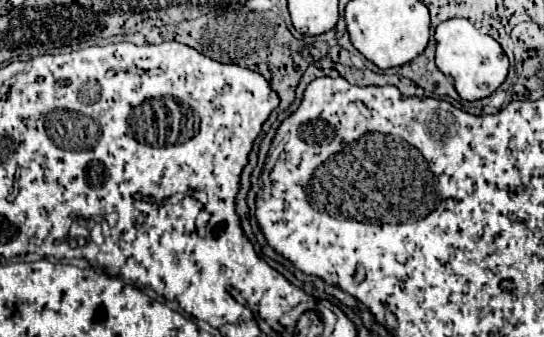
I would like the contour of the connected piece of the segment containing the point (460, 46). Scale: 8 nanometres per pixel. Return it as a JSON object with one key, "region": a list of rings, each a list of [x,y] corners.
{"region":[[[448,19],[436,27],[436,67],[454,79],[464,101],[478,101],[494,93],[506,79],[508,59],[498,41],[482,35],[468,19]]]}

